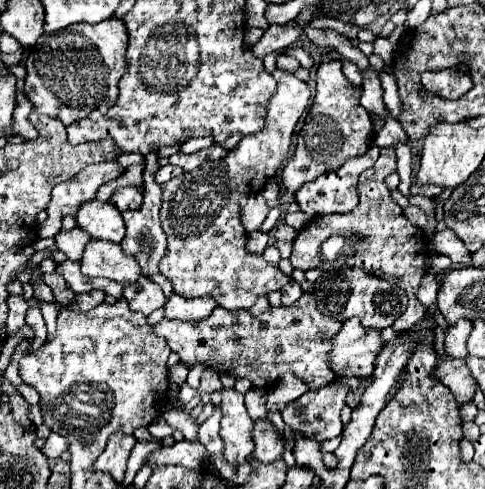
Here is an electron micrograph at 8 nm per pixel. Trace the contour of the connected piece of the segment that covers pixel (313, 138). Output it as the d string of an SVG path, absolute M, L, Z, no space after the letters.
M340 60L320 64L312 108L298 132L296 150L282 170L282 184L286 186L286 190L296 192L302 184L318 178L320 174L338 170L348 158L362 156L370 148L374 132L366 108L360 106L360 94L362 90L354 88L342 74Z

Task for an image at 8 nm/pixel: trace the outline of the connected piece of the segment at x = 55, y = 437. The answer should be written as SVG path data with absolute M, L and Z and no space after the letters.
M50 434L44 442L44 446L40 448L40 452L50 460L50 462L56 462L60 458L60 454L68 450L68 442L60 436L60 434Z

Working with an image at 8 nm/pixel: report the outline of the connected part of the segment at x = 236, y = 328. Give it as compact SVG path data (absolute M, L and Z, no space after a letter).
M304 292L294 304L278 306L278 308L270 306L266 312L262 312L256 318L248 310L230 312L226 308L214 308L214 312L204 320L182 322L182 320L164 318L156 326L152 326L152 330L158 338L164 338L168 342L168 346L172 348L172 352L176 352L180 356L180 360L186 362L190 368L194 366L194 362L202 360L202 362L208 362L210 370L216 370L218 374L232 372L238 378L248 378L254 388L272 386L272 376L276 382L280 376L284 376L284 372L292 372L314 390L314 388L320 388L334 380L334 372L330 372L330 336L336 336L340 332L342 324L344 324L342 320L322 316L316 308L314 294Z

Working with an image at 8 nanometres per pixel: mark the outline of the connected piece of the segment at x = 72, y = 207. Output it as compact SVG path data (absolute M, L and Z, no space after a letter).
M104 160L102 164L92 164L90 168L82 168L74 180L62 182L52 190L52 200L46 208L48 218L40 224L40 238L52 238L62 228L62 216L70 214L76 216L78 204L94 200L94 194L100 184L120 178L126 172L118 160Z

